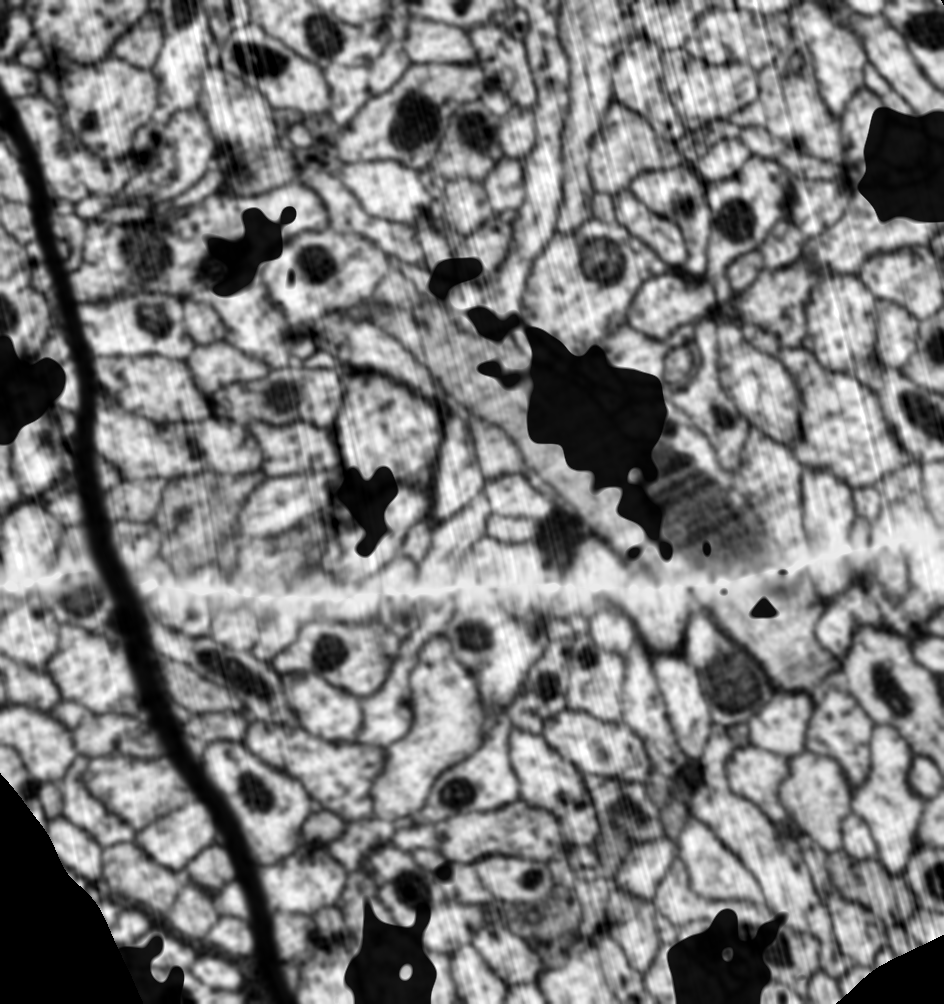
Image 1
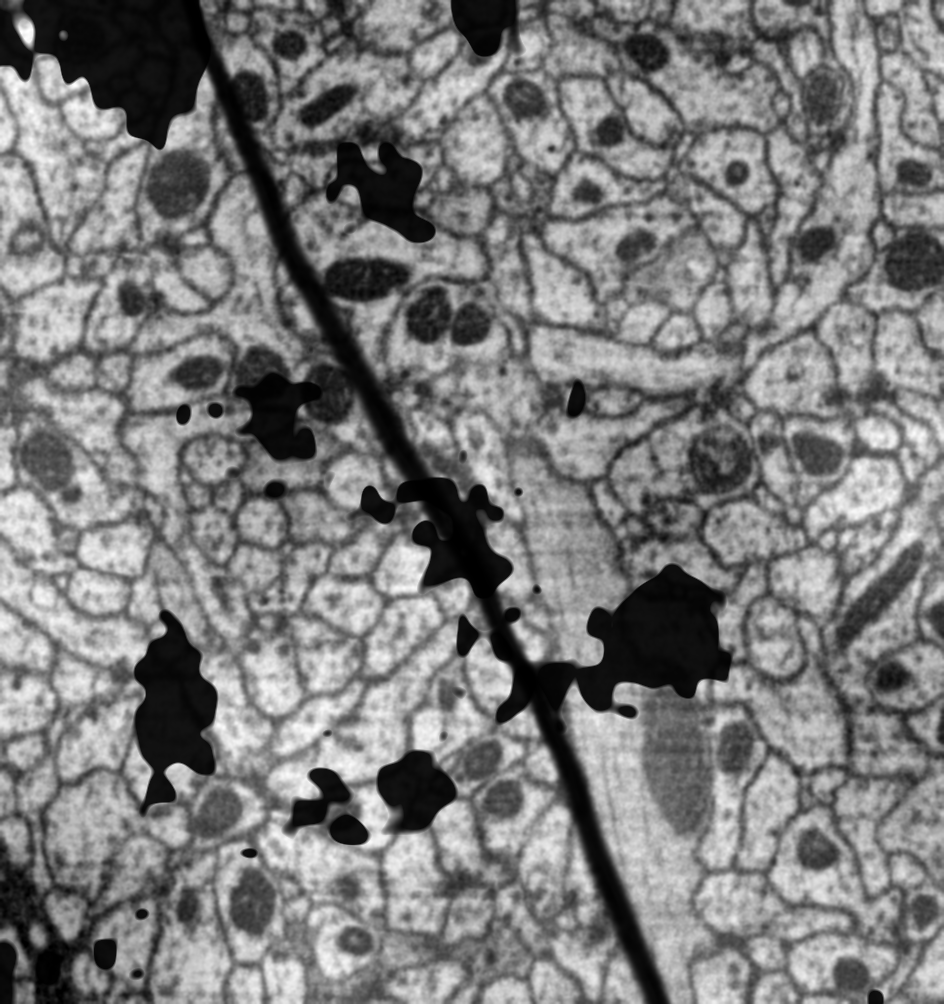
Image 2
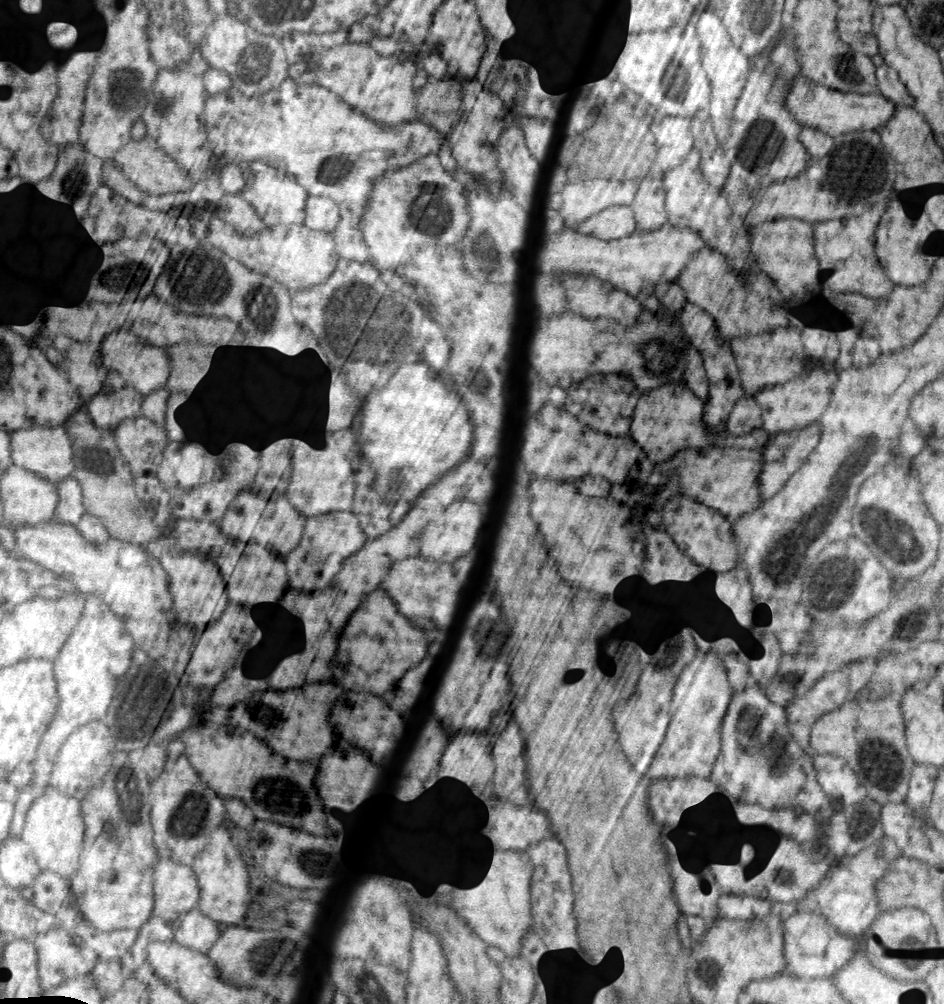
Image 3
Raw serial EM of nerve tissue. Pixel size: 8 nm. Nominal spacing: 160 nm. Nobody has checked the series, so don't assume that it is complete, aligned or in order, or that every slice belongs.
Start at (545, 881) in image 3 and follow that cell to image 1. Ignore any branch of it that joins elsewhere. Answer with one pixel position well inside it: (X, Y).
(840, 728)

